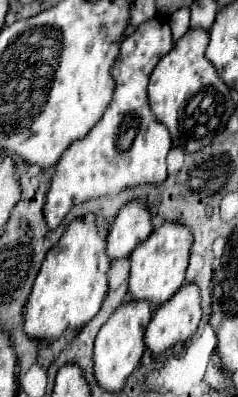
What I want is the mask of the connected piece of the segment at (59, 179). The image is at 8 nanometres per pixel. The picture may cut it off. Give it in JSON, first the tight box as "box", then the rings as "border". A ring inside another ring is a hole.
{"box":[43,16,173,228],"border":[[[155,16],[155,18],[147,20],[145,24],[139,26],[137,32],[133,32],[125,38],[125,42],[121,44],[119,58],[113,68],[115,94],[113,94],[111,104],[107,106],[103,118],[87,132],[87,136],[81,140],[75,140],[57,162],[57,170],[55,170],[51,188],[47,192],[45,208],[43,208],[49,228],[57,228],[73,204],[79,204],[89,198],[99,198],[99,196],[115,196],[123,188],[137,186],[137,184],[161,184],[167,178],[165,158],[171,148],[171,136],[169,136],[165,124],[161,124],[151,112],[151,106],[147,100],[147,84],[149,84],[149,76],[151,76],[155,64],[171,48],[173,48],[173,36],[169,30],[167,16]]]}

